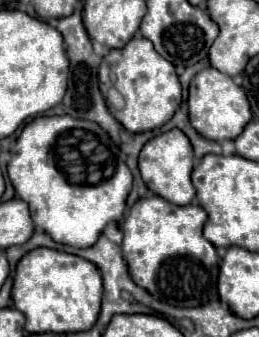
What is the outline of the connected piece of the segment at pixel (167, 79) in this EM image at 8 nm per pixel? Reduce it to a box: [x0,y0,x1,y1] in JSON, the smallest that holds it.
[98,36,182,132]

